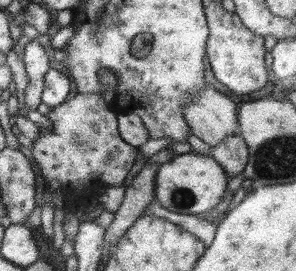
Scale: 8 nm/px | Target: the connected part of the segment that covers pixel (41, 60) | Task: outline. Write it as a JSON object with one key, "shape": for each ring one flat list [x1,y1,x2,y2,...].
{"shape":[[33,39,23,50,23,64,29,77,25,89,25,104,33,110,42,102,45,73,54,65,38,40]]}

